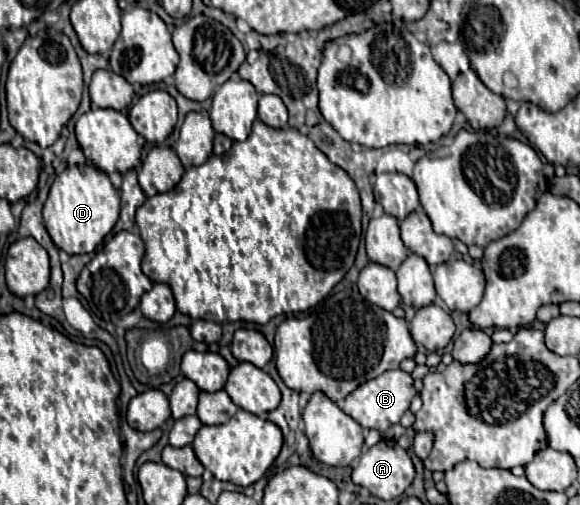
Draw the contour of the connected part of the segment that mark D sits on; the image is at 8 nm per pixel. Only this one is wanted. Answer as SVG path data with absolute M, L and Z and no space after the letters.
M94 166L66 168L56 176L44 204L44 226L52 242L68 254L90 254L114 228L120 216L120 196L108 176Z

